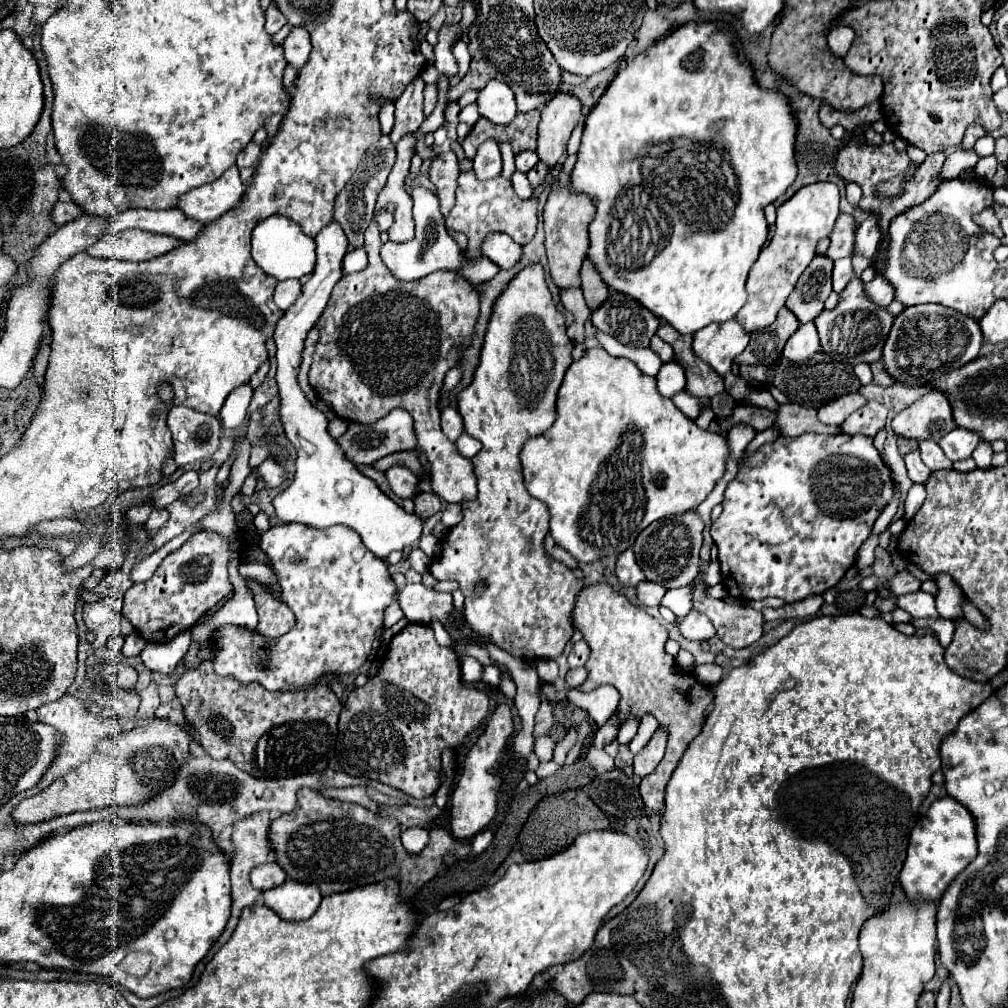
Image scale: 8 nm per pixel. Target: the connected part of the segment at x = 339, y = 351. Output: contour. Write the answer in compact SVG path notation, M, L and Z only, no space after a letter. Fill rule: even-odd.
M371 223L371 225L367 227L367 231L365 231L365 251L367 251L367 255L369 255L369 265L367 265L367 269L363 269L363 271L359 271L359 273L343 275L343 277L339 279L339 283L335 285L335 291L331 293L331 299L329 299L323 315L319 317L319 321L317 321L317 325L315 325L315 329L319 331L319 339L317 339L315 351L313 351L313 363L311 363L311 369L309 369L309 383L311 383L311 387L315 389L317 397L319 397L321 401L325 401L325 403L337 413L337 417L341 417L341 419L345 419L345 421L355 421L355 423L365 423L365 425L369 425L369 423L375 423L375 419L385 417L385 415L387 415L391 409L395 409L395 407L401 407L401 409L409 411L411 417L413 417L413 421L415 421L415 435L417 435L417 441L419 441L419 449L425 451L425 455L427 455L427 459L429 459L429 463L431 463L431 487L433 487L433 491L435 491L439 497L443 497L447 503L463 503L463 501L467 501L467 499L475 499L475 495L477 495L477 483L475 483L473 465L471 465L471 461L469 461L467 457L459 455L457 447L455 447L451 441L447 441L447 437L443 435L443 431L441 431L441 427L439 427L437 401L439 401L439 389L441 389L441 385L443 385L445 373L447 373L451 367L455 367L455 361L457 361L457 355L459 355L459 345L461 345L463 341L469 341L469 337L471 337L471 333L473 333L473 325L475 325L475 319L477 319L477 315L479 315L479 297L477 297L477 291L473 289L473 285L471 285L467 279L463 279L463 277L461 277L459 273L455 273L455 271L435 271L435 273L431 273L431 275L427 275L427 277L421 277L421 279L415 279L415 281L397 281L397 279L391 275L391 271L387 271L385 263L381 261L379 249L381 249L379 231L377 231L375 223Z

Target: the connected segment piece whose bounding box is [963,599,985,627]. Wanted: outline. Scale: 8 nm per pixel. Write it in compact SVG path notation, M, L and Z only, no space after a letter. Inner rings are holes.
M965 599L965 605L963 605L963 613L965 613L965 619L975 625L975 627L983 627L983 615L979 613L979 609L975 609L967 599Z

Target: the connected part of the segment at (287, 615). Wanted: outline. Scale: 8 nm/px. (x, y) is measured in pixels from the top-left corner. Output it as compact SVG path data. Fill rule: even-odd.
M249 579L249 583L254 592L254 600L258 604L256 606L259 614L257 633L265 637L285 635L295 625L295 617L289 611L289 607L273 599L269 593L265 593L265 589L255 579Z

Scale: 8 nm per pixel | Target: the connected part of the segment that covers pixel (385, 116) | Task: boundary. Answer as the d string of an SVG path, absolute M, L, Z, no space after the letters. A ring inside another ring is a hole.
M385 101L385 105L379 111L379 121L381 121L381 131L383 133L389 133L391 127L393 127L393 111L395 111L393 101Z

